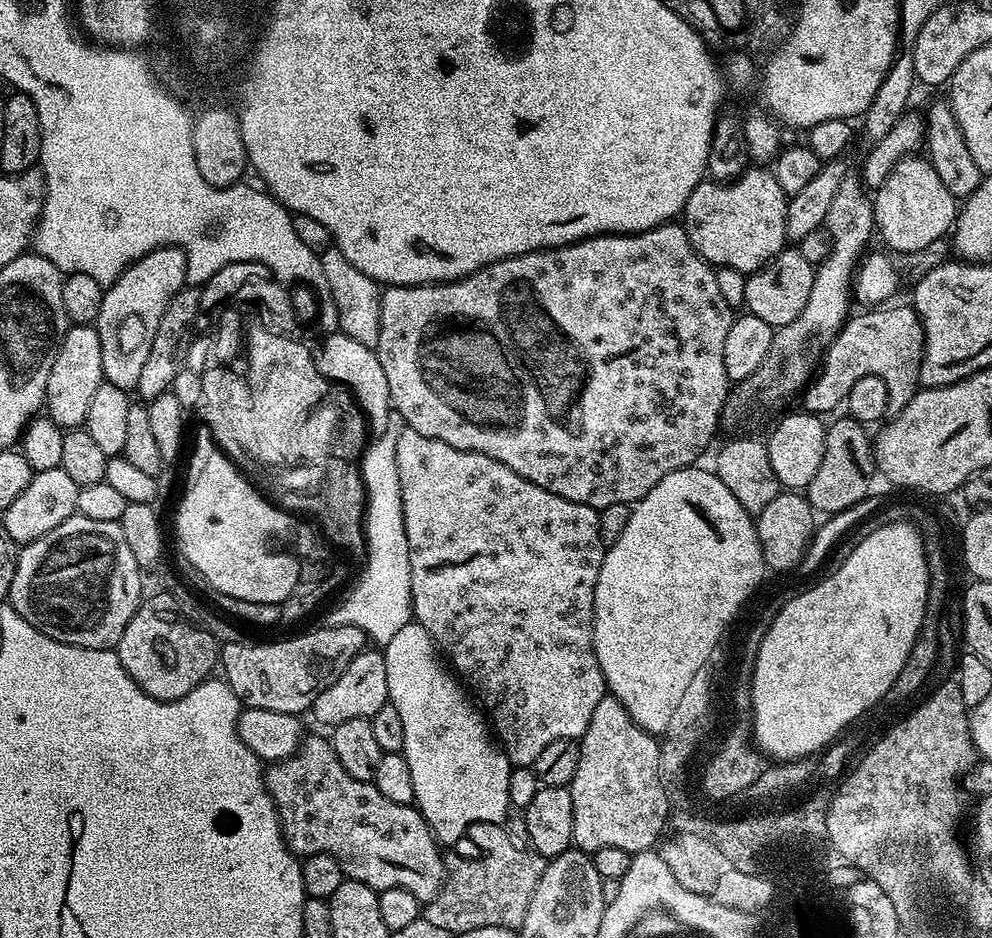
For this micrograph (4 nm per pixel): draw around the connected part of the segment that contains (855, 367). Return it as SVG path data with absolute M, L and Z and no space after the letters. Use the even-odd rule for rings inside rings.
M877 306L871 310L861 311L861 316L853 315L844 321L840 331L827 341L828 349L824 352L824 365L819 365L818 371L808 381L803 389L803 407L813 414L825 414L832 412L836 407L843 405L848 399L850 390L858 378L873 376L882 378L886 382L886 394L888 395L888 407L893 413L900 412L910 398L921 387L920 383L920 359L924 356L924 323L920 321L920 315L915 308L890 308L891 306Z

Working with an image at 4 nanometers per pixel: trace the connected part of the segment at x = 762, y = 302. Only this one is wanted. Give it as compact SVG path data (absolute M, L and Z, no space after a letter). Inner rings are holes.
M785 247L784 251L773 256L768 263L763 264L746 279L744 308L751 315L762 318L762 322L766 322L774 330L794 322L794 318L802 314L806 301L810 298L810 286L814 286L816 268L796 248L799 247Z

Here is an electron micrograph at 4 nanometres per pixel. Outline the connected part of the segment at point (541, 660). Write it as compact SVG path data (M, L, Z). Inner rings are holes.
M407 426L401 429L396 432L394 458L398 458L398 486L402 490L402 518L410 554L410 594L415 623L421 624L432 635L432 641L446 657L455 675L475 693L478 700L480 695L479 703L490 721L491 731L510 763L514 766L535 765L538 754L542 754L550 742L579 741L586 734L586 726L590 726L590 717L598 702L602 702L606 694L604 675L598 666L592 637L594 590L606 551L606 542L600 533L600 513L590 506L582 506L558 494L550 494L550 490L542 490L542 486L534 486L534 482L514 474L510 466L502 466L502 462L486 458L486 454L446 446L446 442L438 438L426 438L418 434L418 430Z

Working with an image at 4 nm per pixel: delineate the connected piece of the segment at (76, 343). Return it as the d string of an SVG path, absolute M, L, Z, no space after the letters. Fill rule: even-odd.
M90 324L69 327L54 358L54 366L50 366L50 379L46 382L44 408L48 419L53 420L61 430L83 426L86 414L90 414L90 401L103 383L102 342L95 327Z

